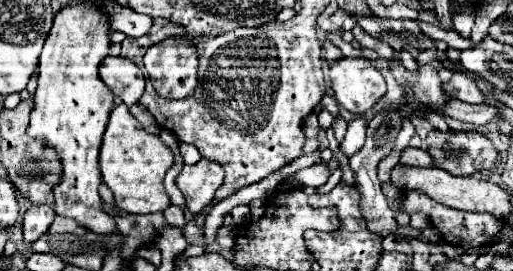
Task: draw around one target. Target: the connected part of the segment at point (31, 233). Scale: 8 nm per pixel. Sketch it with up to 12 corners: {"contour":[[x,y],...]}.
{"contour":[[32,204],[24,240],[38,240],[56,218],[52,206]]}

